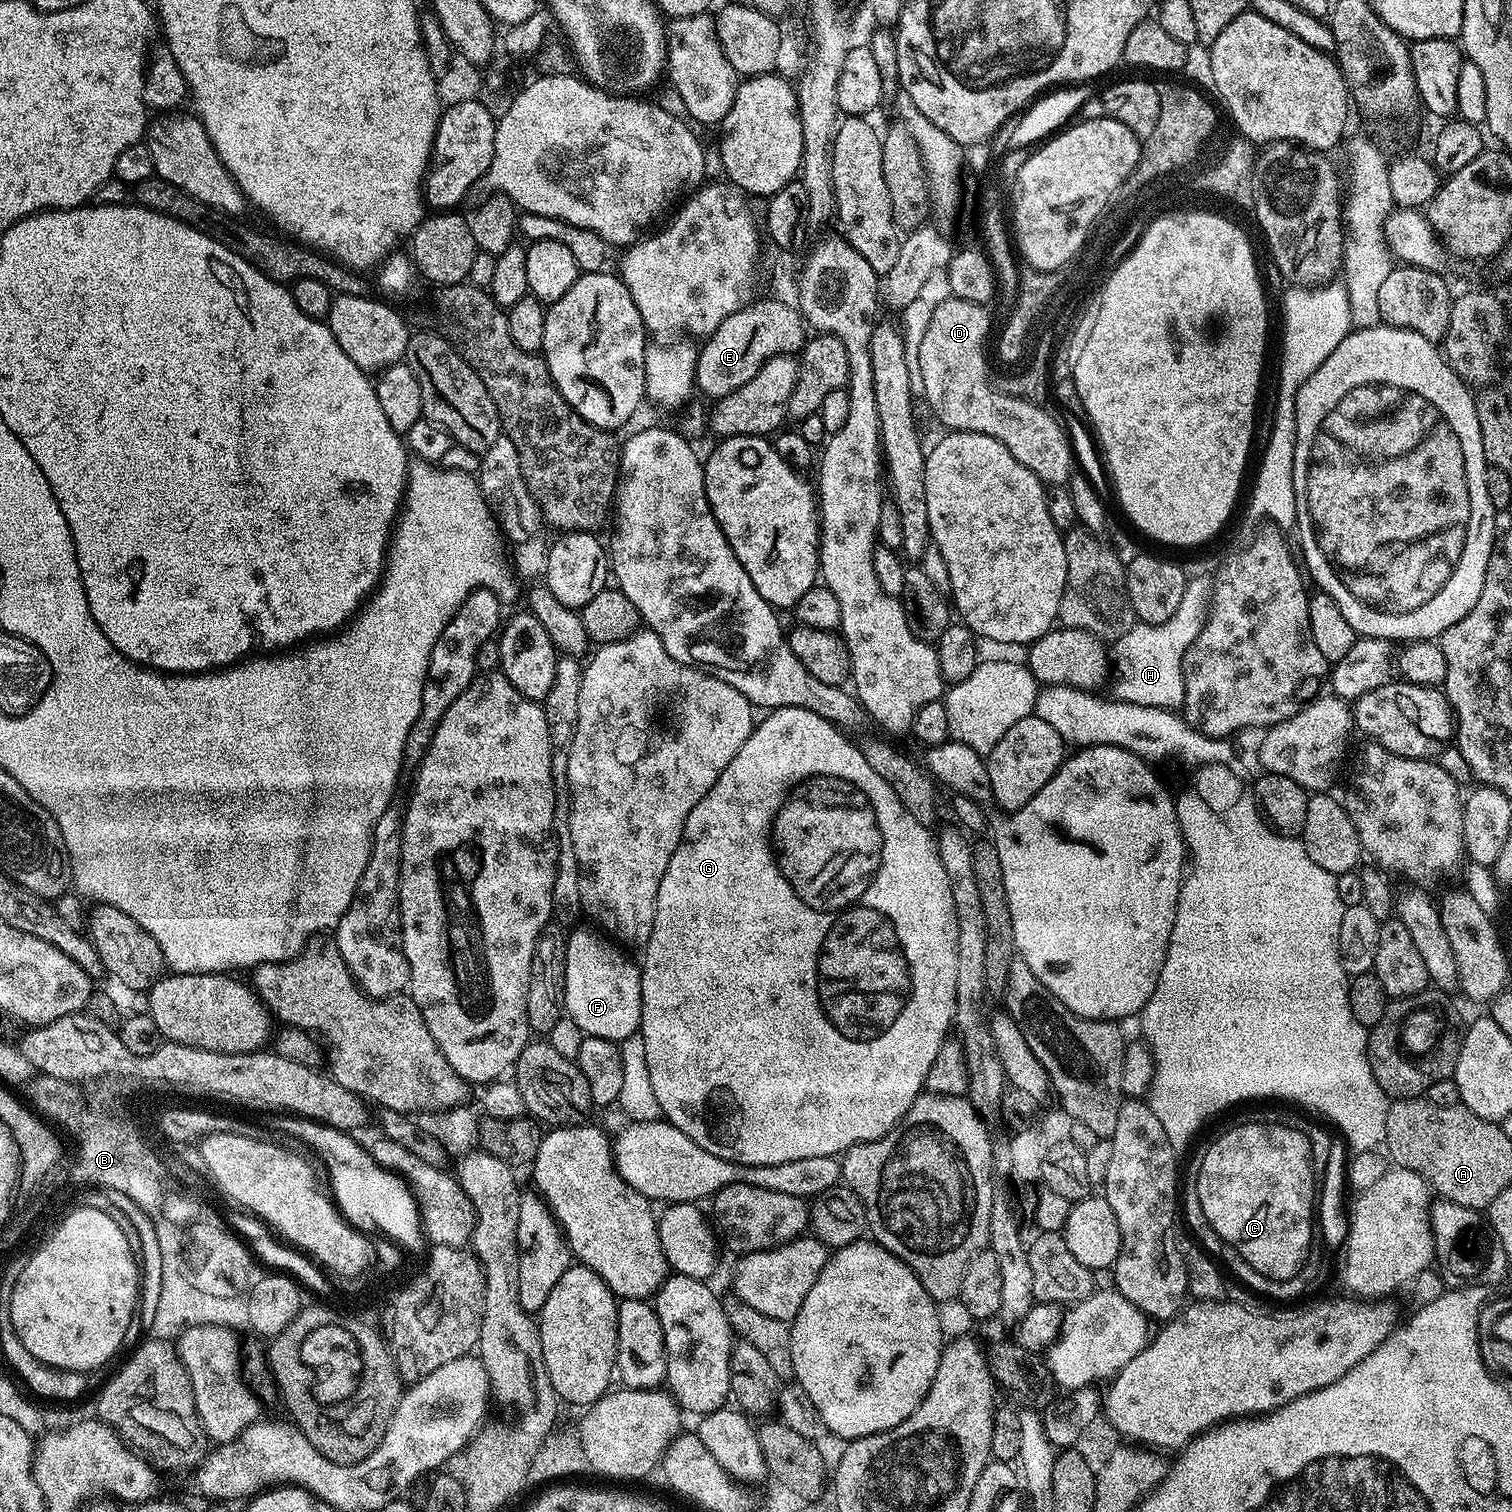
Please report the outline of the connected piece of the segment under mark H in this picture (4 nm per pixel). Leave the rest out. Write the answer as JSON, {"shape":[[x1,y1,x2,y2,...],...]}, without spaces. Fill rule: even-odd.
{"shape":[[1138,622,1122,638,1113,641,1110,650,1114,676,1111,695,1115,700,1134,702,1135,705,1169,710,1181,707,1185,696,1184,658,1192,644,1152,644,1148,632,1156,632,1156,624]]}

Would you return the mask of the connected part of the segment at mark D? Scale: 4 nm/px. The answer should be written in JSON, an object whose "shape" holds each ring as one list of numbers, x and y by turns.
{"shape":[[947,298,932,312,932,317,928,320,928,325,922,328,922,342,920,343,920,353,918,354,918,362,920,363,920,371,918,373,918,384,924,387,924,400,932,407,932,412,945,424,945,429,953,432,977,432,978,434,986,434,990,438,994,438,998,442,1002,442,1002,446,1006,446,1006,450,1010,450,1010,454,1014,458,1018,458,1018,462,1022,462,1022,466,1026,466,1026,470,1030,470,1039,479,1041,484,1045,486,1064,486,1071,481,1074,475,1074,457,1072,454,1072,441,1069,440,1067,431,1059,419,1056,420,1047,412,1047,407,1037,406,1030,403,1029,400,1020,400,1017,396,1007,396,1006,393,992,388,988,385,988,380,984,377,984,339,988,336,988,308,982,304,974,302,966,302,965,300,957,300,955,298]]}

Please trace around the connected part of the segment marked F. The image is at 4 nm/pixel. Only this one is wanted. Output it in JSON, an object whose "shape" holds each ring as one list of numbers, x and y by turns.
{"shape":[[576,928,567,933,564,1006,584,1036,619,1042,637,1035,640,1026,640,970,637,961,627,960,611,939,596,932]]}

